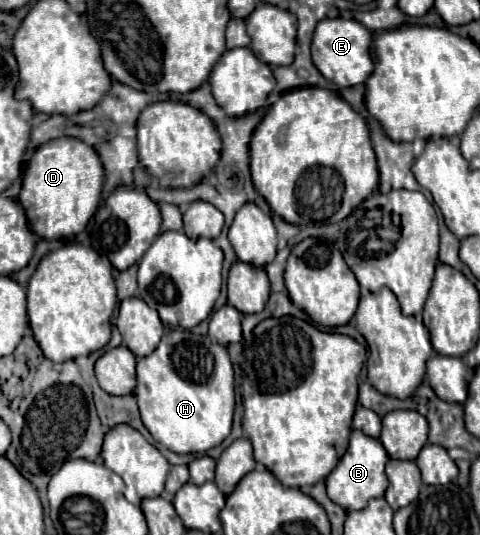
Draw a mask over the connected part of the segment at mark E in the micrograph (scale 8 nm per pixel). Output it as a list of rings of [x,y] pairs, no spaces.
[[[326,18],[324,22],[318,22],[314,30],[312,38],[314,66],[322,72],[324,78],[328,78],[340,88],[362,84],[368,80],[368,76],[374,70],[374,62],[370,56],[370,42],[372,42],[372,32],[364,28],[360,22],[344,18]]]

